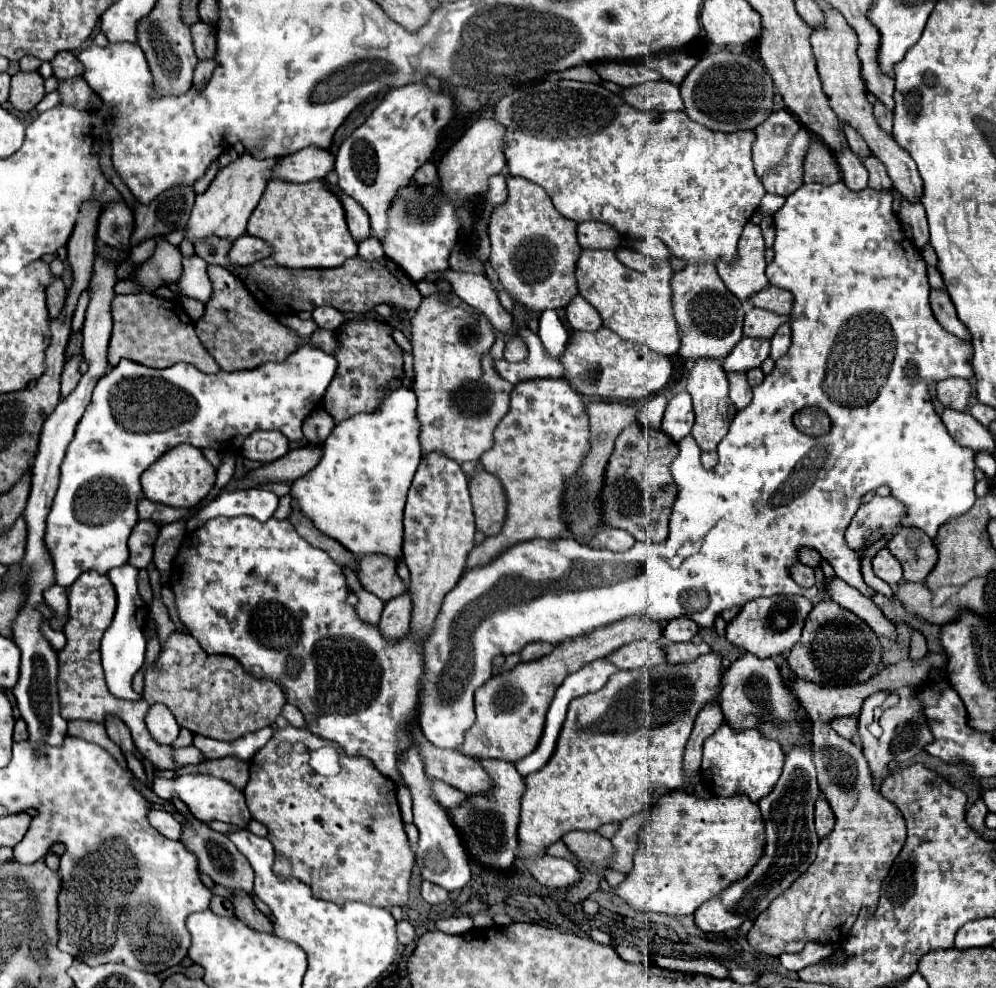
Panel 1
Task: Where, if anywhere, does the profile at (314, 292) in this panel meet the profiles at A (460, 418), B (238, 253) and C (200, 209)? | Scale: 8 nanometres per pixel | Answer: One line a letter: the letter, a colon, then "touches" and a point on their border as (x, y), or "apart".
A: touches (417, 306)
B: touches (240, 265)
C: touches (216, 238)

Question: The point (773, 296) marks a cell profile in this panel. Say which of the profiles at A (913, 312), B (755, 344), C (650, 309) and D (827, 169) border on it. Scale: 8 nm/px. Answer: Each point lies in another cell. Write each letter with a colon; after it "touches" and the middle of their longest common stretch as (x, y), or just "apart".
A: touches (790, 292)
B: apart
C: apart
D: apart

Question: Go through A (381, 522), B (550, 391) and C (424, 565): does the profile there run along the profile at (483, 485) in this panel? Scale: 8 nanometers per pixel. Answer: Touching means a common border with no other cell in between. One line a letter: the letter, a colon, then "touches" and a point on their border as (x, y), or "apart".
A: apart
B: touches (505, 497)
C: touches (471, 504)

